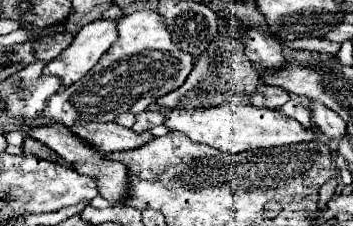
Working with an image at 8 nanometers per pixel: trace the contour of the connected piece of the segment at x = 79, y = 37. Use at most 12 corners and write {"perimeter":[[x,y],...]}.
{"perimeter":[[115,19],[81,27],[49,75],[79,81],[117,41]]}

